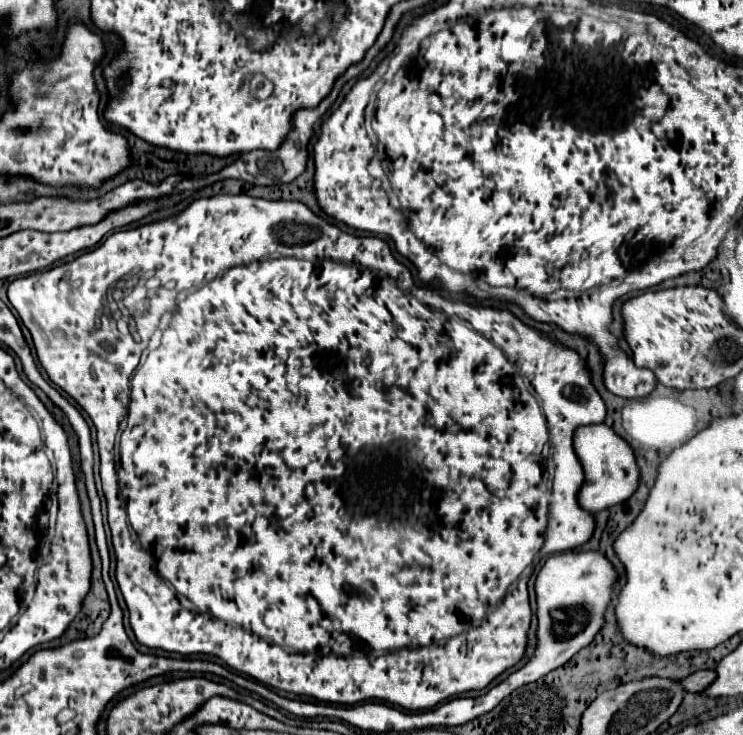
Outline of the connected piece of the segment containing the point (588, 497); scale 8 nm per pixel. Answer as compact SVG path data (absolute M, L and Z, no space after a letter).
M602 423L602 425L580 427L574 437L574 449L586 473L586 481L578 493L578 501L586 511L598 513L602 509L618 505L638 489L640 467L636 455L632 447L620 435L616 435L614 429L610 429L608 425Z

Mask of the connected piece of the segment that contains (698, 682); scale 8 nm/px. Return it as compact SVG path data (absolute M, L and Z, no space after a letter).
M714 669L696 671L696 673L692 673L692 675L688 675L688 677L684 679L684 687L686 687L690 693L704 691L704 689L708 689L708 685L712 685L714 679L716 679L716 671L714 671Z

